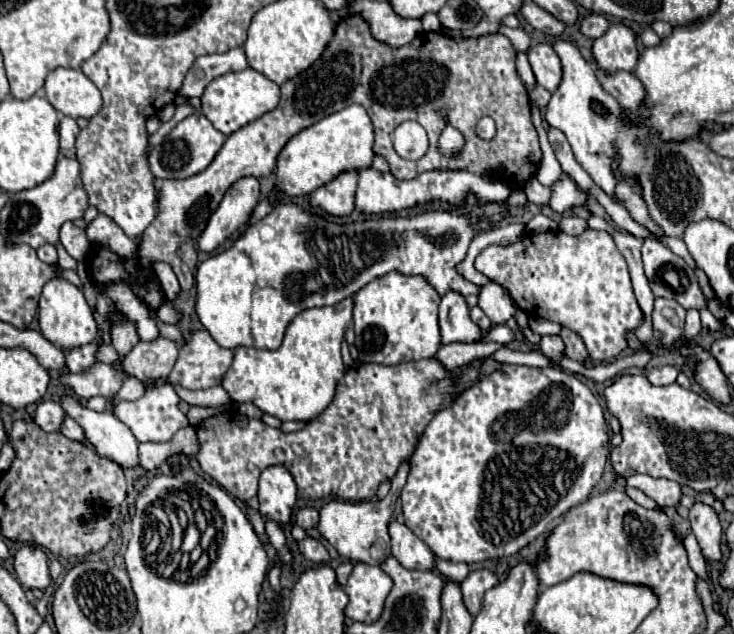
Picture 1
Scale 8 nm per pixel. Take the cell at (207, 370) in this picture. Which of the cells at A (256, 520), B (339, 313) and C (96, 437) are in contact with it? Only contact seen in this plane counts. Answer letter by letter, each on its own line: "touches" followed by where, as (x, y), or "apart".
A: apart
B: touches (228, 366)
C: apart

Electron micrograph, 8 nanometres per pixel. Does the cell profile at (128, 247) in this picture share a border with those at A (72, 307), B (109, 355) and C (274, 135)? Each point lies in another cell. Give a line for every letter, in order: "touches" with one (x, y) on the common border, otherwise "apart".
A: apart
B: apart
C: touches (117, 254)

